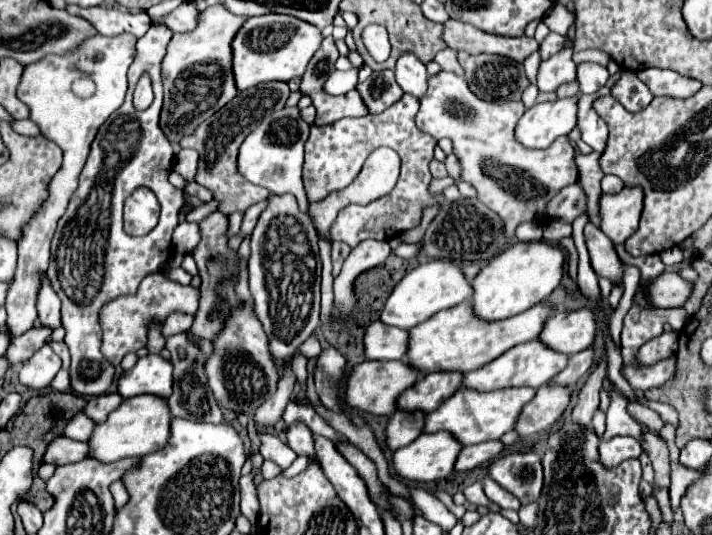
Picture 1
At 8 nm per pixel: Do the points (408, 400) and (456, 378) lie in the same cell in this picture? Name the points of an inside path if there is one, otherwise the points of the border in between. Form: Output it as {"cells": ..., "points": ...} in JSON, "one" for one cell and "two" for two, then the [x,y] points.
{"cells":"one","points":[[436,394],[454,383]]}

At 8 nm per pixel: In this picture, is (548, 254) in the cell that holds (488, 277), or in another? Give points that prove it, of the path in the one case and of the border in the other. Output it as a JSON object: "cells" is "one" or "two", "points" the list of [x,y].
{"cells":"one","points":[[501,285]]}

